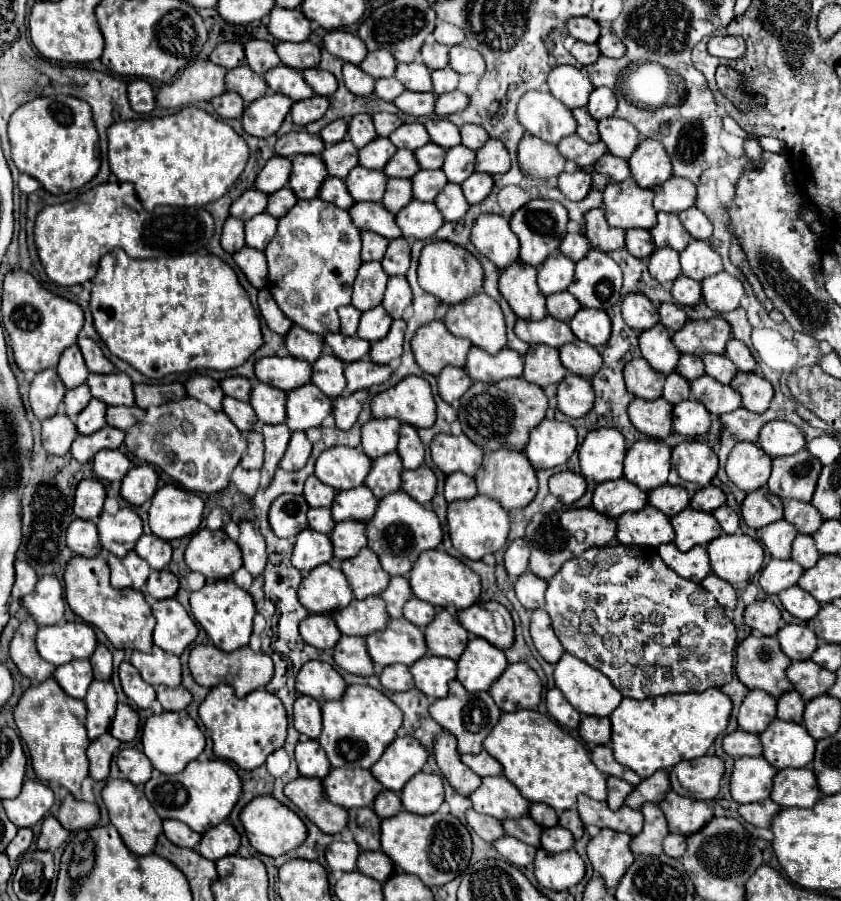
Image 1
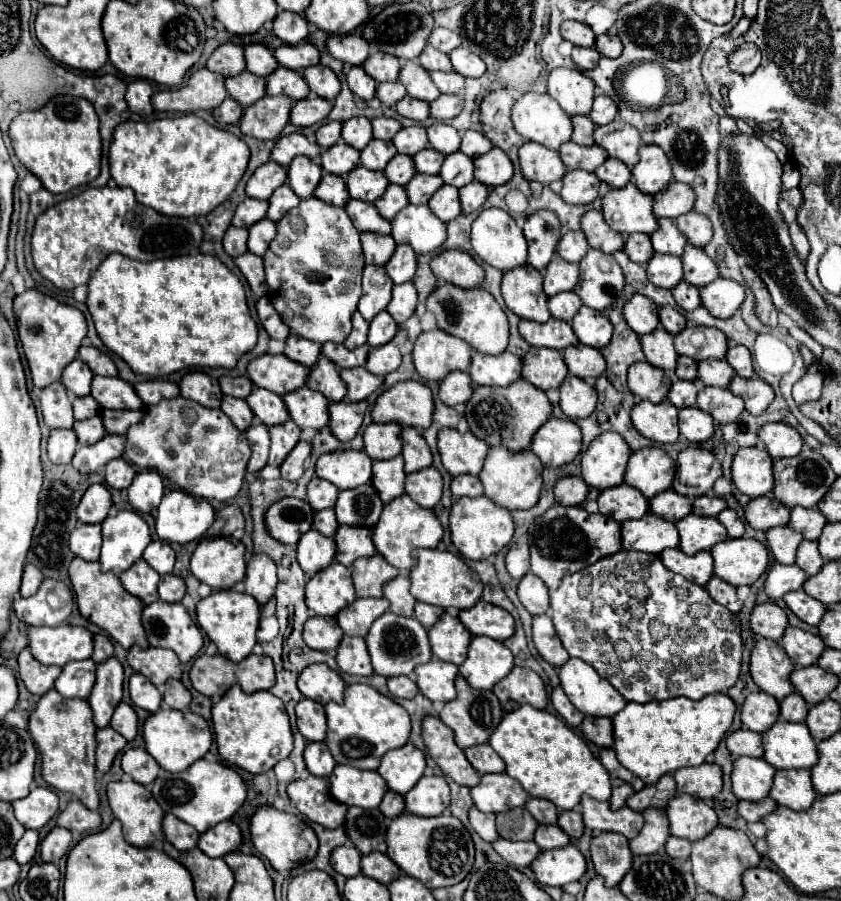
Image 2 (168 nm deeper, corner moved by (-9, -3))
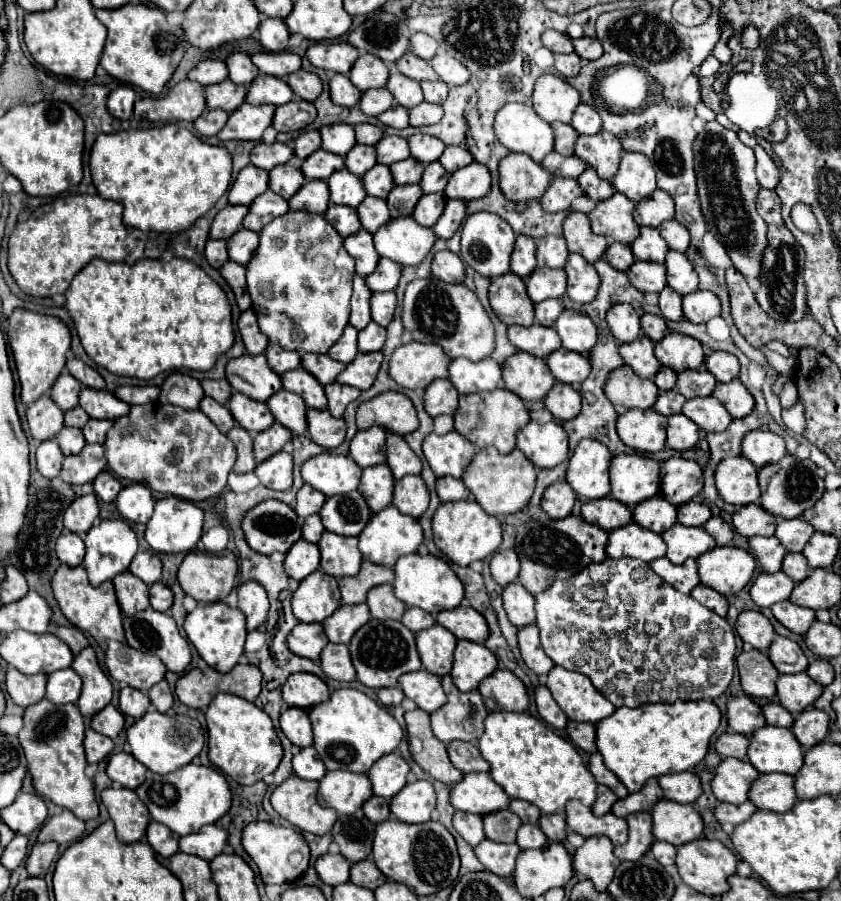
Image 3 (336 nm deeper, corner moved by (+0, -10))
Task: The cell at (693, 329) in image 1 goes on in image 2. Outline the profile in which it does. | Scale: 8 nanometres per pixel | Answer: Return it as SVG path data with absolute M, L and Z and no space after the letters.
M693 326L681 330L681 334L675 336L675 350L677 354L689 356L697 362L705 358L723 360L723 352L727 352L727 338L717 328Z

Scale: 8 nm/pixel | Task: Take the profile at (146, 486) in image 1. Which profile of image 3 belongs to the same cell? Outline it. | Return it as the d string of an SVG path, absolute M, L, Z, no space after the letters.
M132 483L124 487L122 493L116 497L116 507L126 521L146 523L152 517L154 497L150 489L144 487L142 483Z

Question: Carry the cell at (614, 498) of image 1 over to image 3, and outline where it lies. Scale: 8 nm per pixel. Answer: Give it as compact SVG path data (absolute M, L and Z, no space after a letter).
M602 497L602 499L592 499L582 505L582 517L584 521L592 525L628 525L632 521L632 511L616 501L614 497Z

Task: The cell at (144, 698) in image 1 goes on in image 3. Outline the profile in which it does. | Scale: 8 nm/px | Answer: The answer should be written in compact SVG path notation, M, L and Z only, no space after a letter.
M122 687L122 691L120 691L120 711L124 715L140 719L142 715L146 715L148 707L150 707L148 695L144 695L142 691L132 689L132 687Z

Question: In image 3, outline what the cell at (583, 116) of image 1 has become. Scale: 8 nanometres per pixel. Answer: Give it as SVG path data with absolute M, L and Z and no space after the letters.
M552 123L552 129L556 133L554 149L560 155L574 155L574 145L576 145L576 139L578 139L578 131L572 125L566 125L566 123Z

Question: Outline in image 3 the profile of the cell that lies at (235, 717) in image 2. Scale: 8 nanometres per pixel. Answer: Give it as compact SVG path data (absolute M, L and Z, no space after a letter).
M220 693L214 697L206 711L206 727L210 761L236 783L254 785L264 775L276 771L282 759L282 743L270 715L260 711L254 703L238 695Z

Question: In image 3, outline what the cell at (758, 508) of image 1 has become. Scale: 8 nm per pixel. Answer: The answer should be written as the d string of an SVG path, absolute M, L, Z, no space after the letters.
M756 503L740 507L732 519L734 519L736 531L744 537L754 537L754 535L768 537L768 535L774 535L774 529L776 529L776 517L764 511Z

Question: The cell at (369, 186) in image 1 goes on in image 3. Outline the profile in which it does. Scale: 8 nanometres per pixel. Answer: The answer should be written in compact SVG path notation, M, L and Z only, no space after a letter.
M348 169L336 171L330 179L330 201L338 203L338 205L348 205L348 207L356 207L364 201L366 191L362 185L362 179L356 177L354 173L350 173Z

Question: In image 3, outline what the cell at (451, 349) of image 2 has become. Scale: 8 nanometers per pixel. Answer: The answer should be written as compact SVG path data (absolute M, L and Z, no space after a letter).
M410 341L390 357L390 375L406 389L426 389L434 379L448 377L450 357L434 343Z

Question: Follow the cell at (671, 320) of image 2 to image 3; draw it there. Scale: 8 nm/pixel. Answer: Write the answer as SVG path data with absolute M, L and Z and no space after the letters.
M644 313L644 315L642 315L642 331L644 331L646 337L650 337L652 341L660 341L660 339L668 333L668 327L666 327L666 321L664 321L660 315Z

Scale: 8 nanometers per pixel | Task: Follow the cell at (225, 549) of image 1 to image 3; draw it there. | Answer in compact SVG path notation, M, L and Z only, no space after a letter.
M190 551L178 569L178 581L184 593L198 603L214 603L222 601L234 589L236 573L238 565L232 551L218 555Z

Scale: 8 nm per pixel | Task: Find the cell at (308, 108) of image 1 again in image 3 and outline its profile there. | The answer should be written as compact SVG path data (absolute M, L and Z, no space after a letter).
M294 99L286 105L276 107L274 129L276 131L302 131L316 119L316 107L308 101Z

